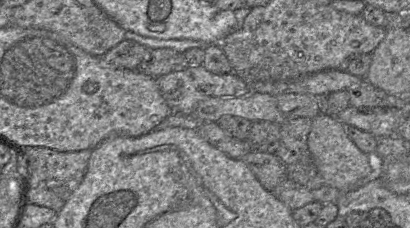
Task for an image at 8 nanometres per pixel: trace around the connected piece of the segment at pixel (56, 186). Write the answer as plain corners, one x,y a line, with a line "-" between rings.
45,147
24,148
30,167
27,206
34,204
58,212
83,181
92,150
59,152

